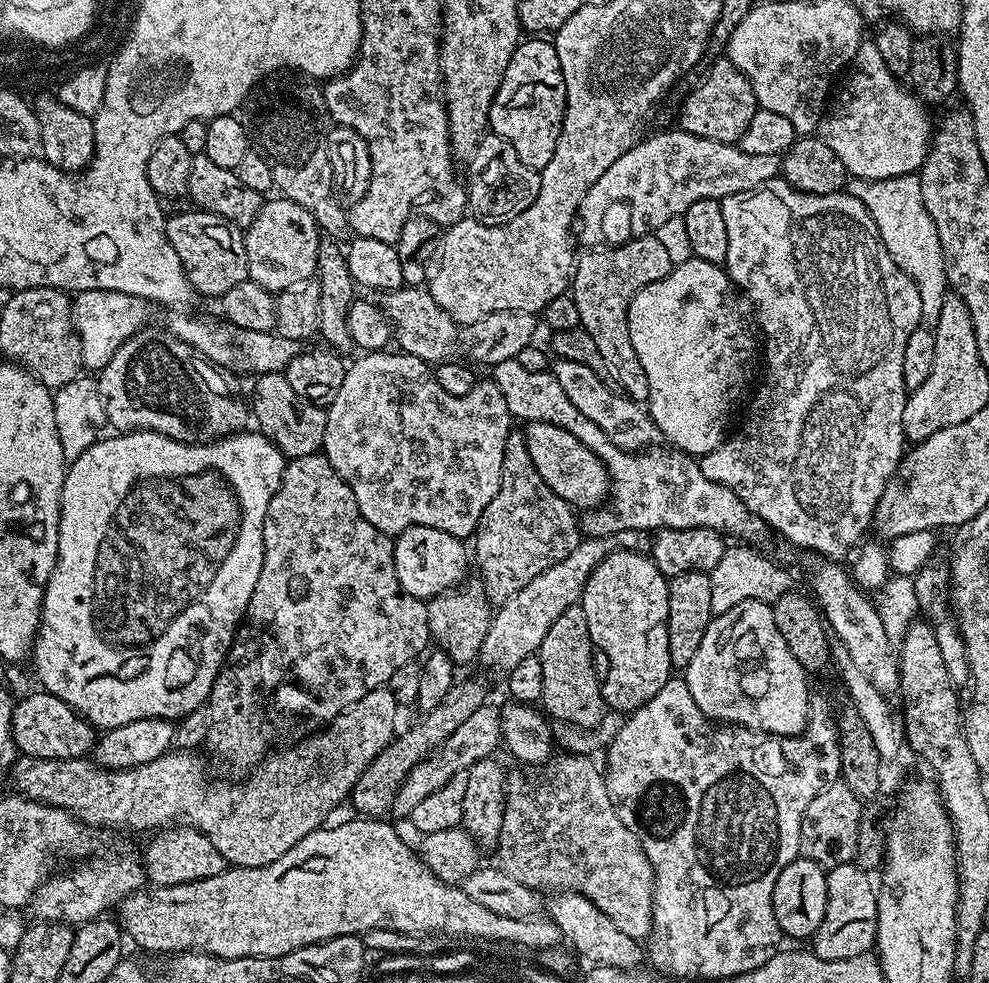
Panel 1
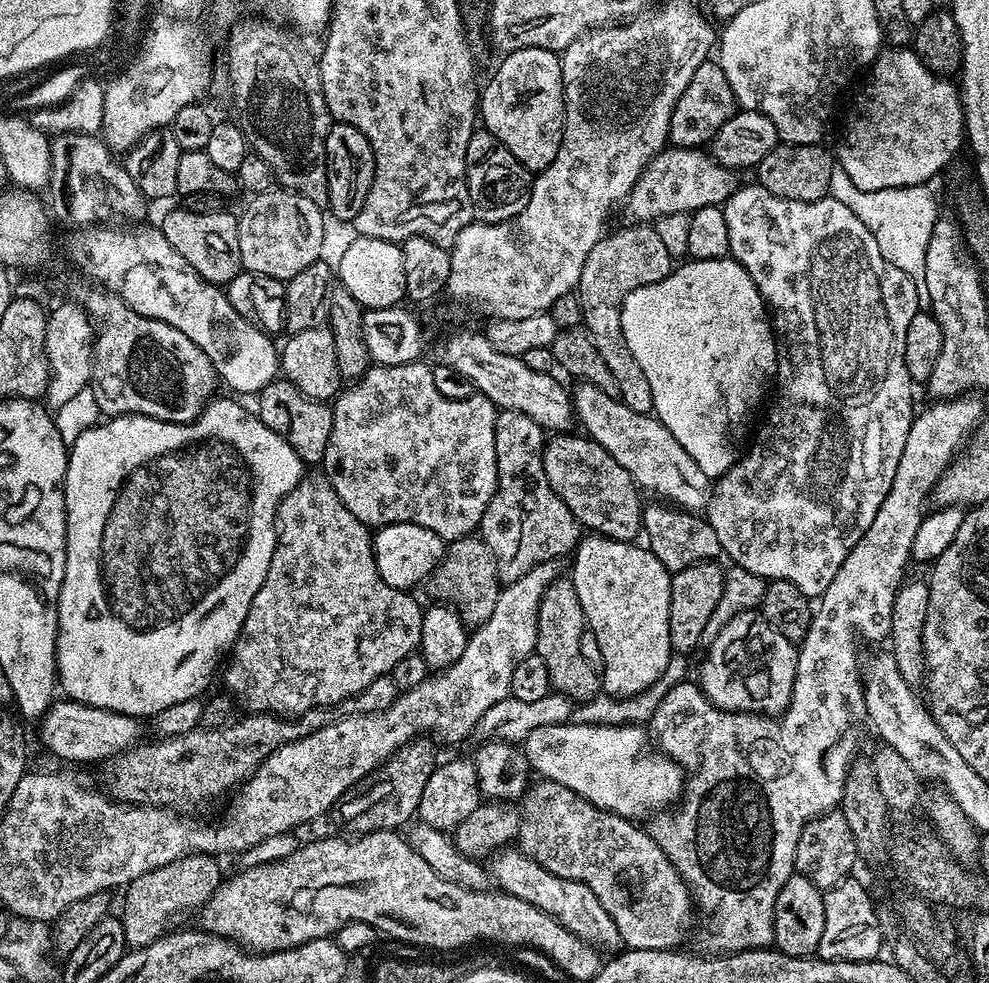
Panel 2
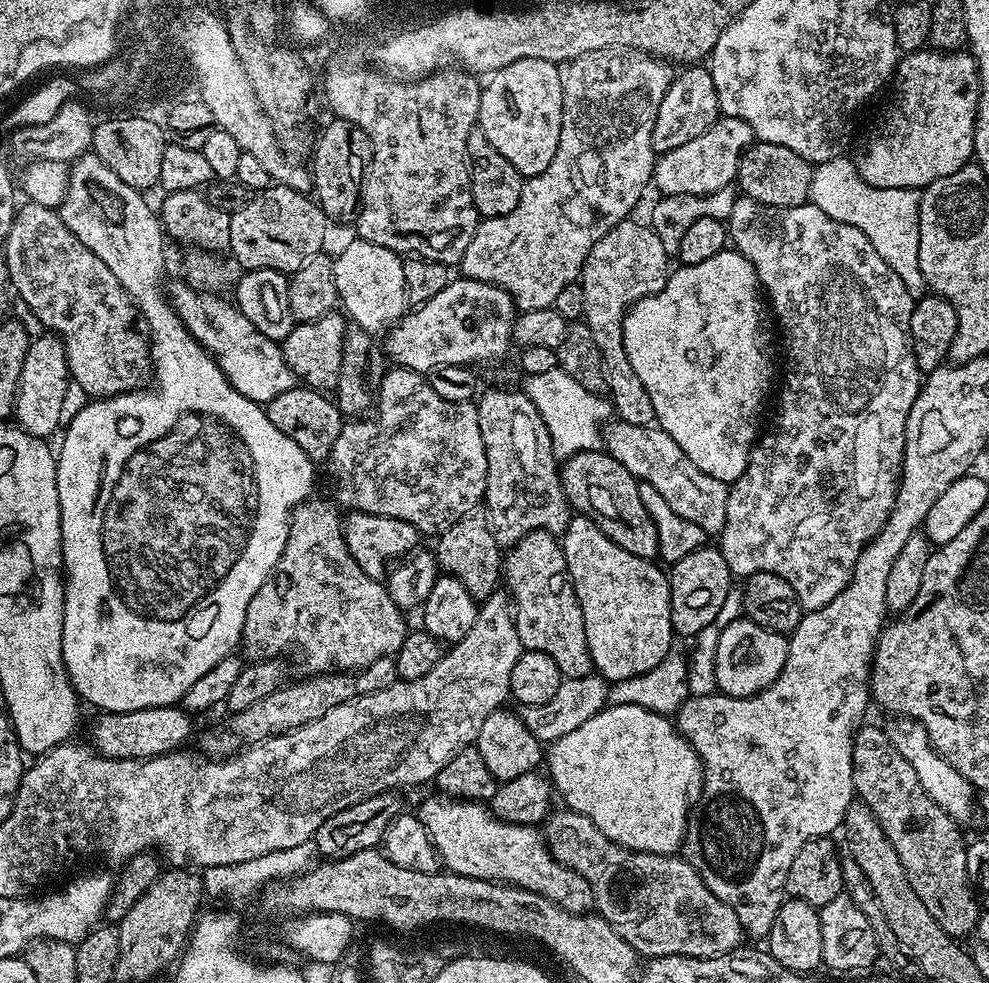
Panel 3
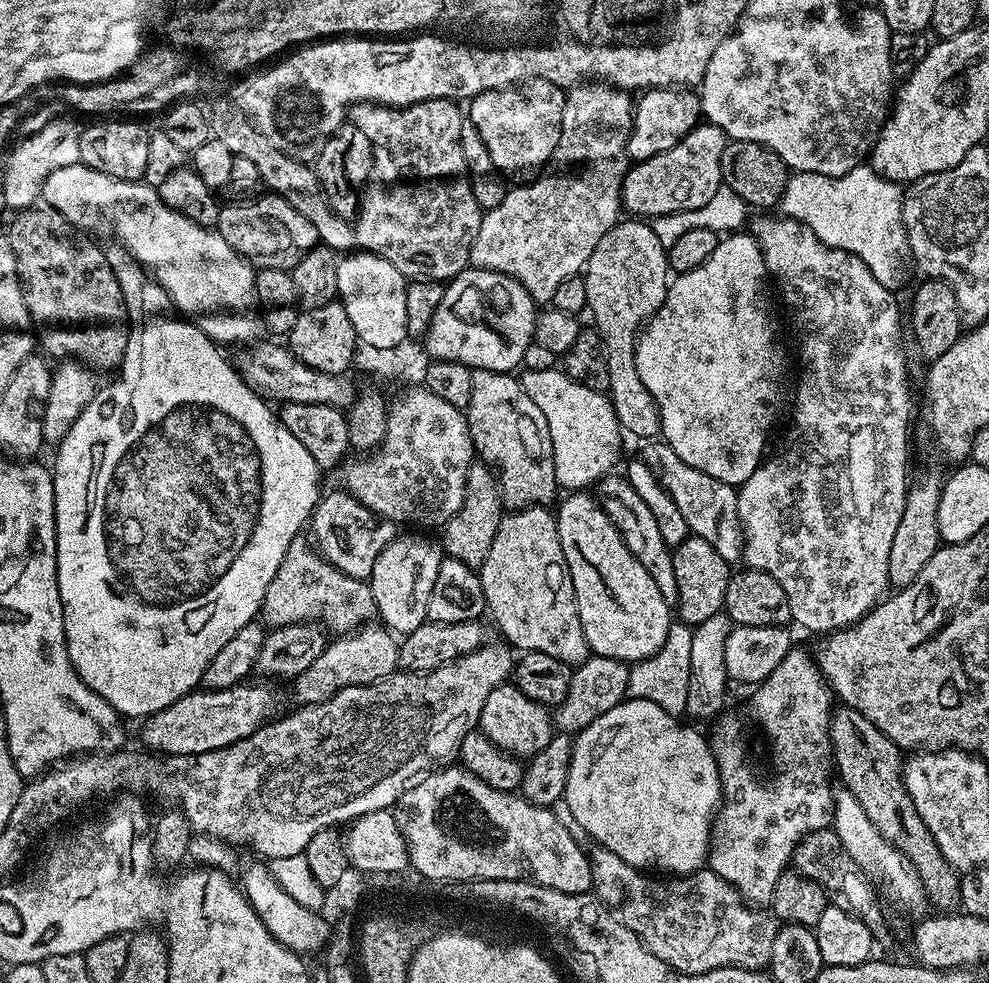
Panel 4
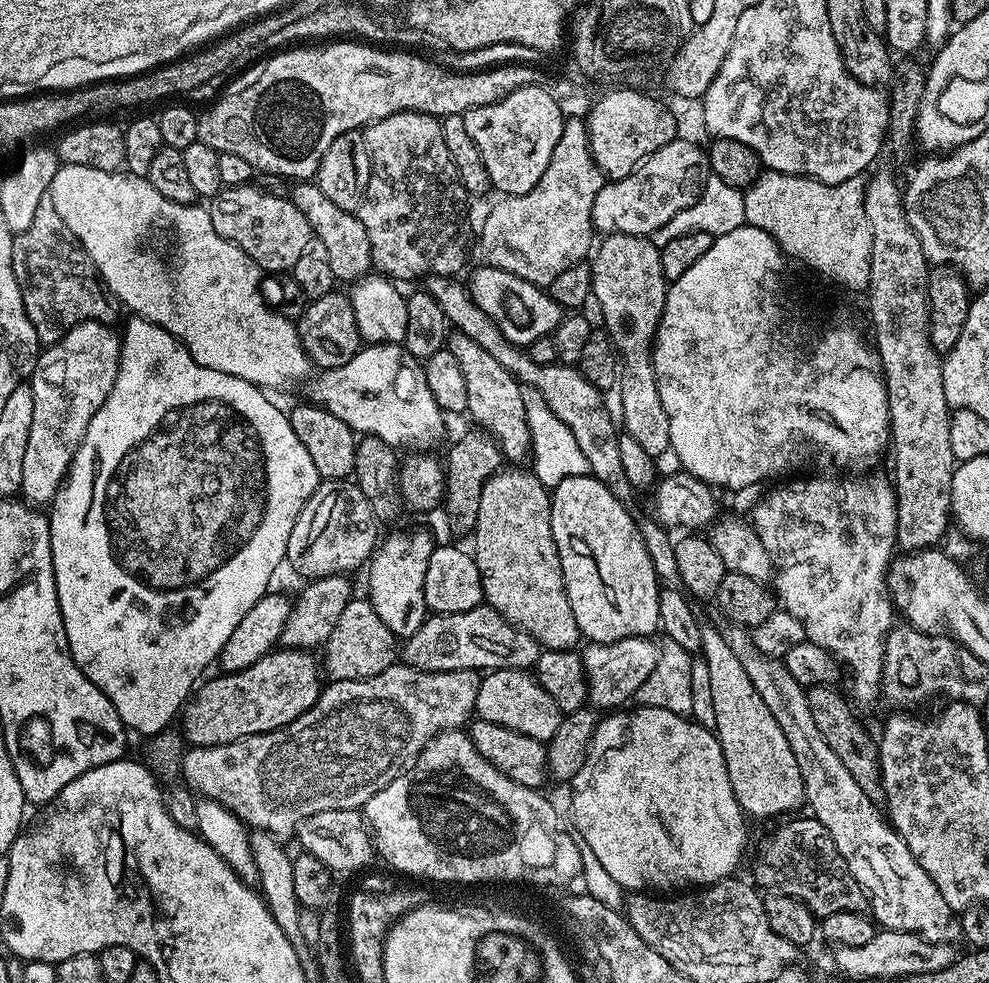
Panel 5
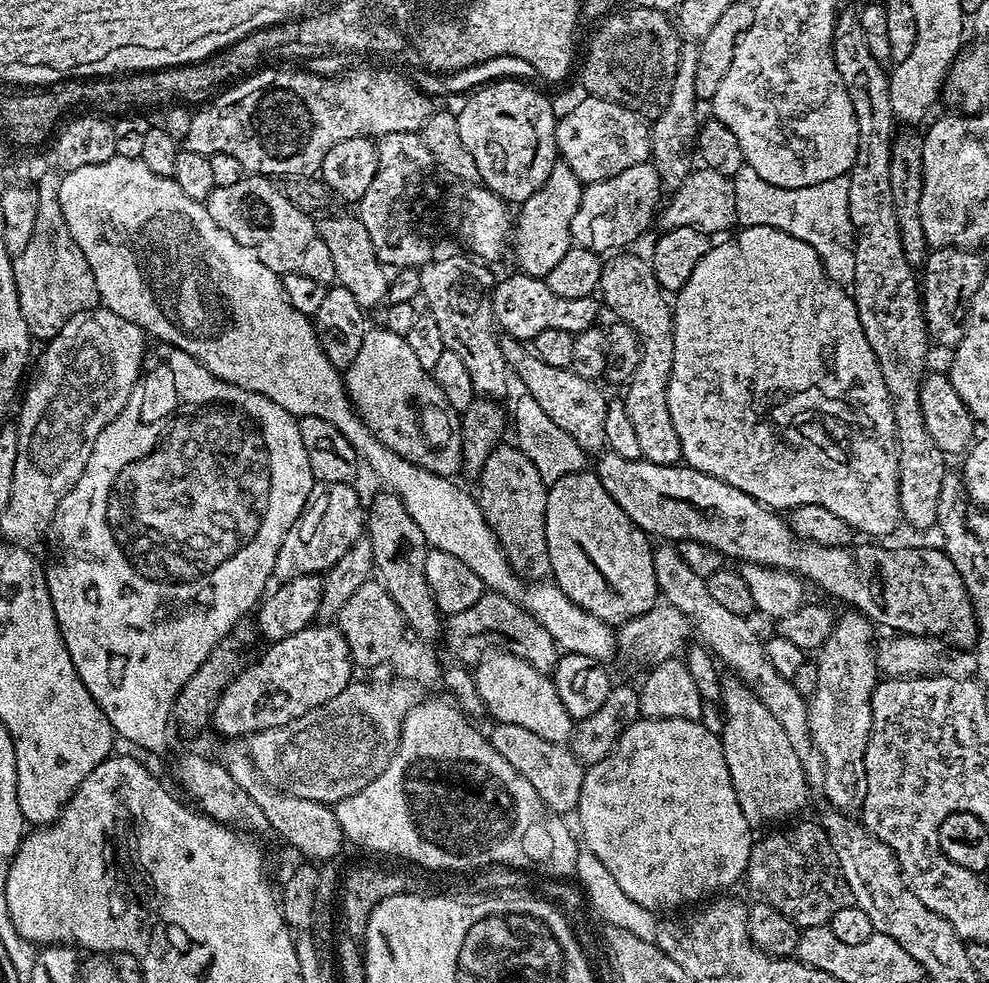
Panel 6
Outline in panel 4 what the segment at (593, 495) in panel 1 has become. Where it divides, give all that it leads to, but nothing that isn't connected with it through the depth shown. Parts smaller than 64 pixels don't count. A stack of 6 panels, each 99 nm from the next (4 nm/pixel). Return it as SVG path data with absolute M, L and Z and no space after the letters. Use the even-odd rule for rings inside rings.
M609 474L595 485L594 495L599 500L602 510L614 522L616 529L620 531L622 542L646 566L650 578L654 578L658 591L662 598L666 598L669 606L678 605L678 582L674 582L674 562L672 561L672 549L666 542L662 542L662 533L658 530L658 521L654 514L650 514L650 509L642 498L638 498L638 493L634 491L634 486L623 475Z

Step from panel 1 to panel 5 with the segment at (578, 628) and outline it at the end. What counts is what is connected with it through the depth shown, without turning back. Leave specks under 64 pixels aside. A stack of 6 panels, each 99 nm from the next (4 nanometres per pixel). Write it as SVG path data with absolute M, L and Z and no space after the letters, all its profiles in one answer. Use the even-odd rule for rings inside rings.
M501 467L482 488L482 502L478 504L478 518L474 529L474 555L478 574L482 574L484 598L489 606L501 612L514 627L521 628L523 632L534 637L541 649L575 649L581 643L582 637L578 622L574 622L574 610L570 610L570 598L566 598L564 589L562 562L558 558L558 546L552 533L552 497L535 472L523 472L520 468L523 467Z

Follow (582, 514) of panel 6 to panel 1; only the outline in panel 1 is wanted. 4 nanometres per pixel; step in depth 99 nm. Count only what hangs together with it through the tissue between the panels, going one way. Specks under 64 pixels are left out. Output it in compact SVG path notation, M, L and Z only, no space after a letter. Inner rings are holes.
M617 550L604 556L590 574L580 596L578 606L586 614L586 626L590 626L590 638L597 649L604 651L608 659L608 673L603 673L600 692L604 703L613 713L631 714L638 711L673 675L668 649L668 582L651 555L643 552Z

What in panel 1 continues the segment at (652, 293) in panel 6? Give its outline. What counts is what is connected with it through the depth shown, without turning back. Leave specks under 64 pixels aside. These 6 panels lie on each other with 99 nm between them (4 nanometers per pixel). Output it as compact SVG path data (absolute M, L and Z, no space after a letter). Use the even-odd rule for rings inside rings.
M655 234L585 252L588 253L585 256L583 253L576 261L570 285L570 294L578 306L580 327L590 334L590 338L594 338L609 373L613 377L616 375L615 387L634 401L647 401L650 378L646 378L646 370L642 370L638 354L634 354L634 342L630 342L628 307L638 290L665 280L672 273L674 265Z

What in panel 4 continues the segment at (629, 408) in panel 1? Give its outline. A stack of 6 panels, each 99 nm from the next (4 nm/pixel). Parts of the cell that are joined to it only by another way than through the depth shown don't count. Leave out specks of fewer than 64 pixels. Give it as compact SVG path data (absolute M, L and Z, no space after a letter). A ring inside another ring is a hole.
M648 442L643 445L642 459L648 463L658 482L674 498L674 506L678 506L682 518L686 518L686 526L691 535L706 538L718 554L729 562L739 561L744 554L744 531L738 518L737 489L718 478L710 478L710 474L702 474L702 470L694 470L669 444Z

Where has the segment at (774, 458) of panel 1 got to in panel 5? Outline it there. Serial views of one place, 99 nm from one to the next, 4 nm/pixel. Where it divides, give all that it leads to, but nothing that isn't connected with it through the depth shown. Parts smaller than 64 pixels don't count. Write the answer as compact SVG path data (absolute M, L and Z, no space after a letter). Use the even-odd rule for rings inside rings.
M796 480L793 484L777 483L752 508L751 527L756 529L762 546L766 546L766 554L770 554L770 562L774 569L774 588L778 593L779 603L783 611L794 614L804 624L804 635L818 646L822 646L831 656L836 657L841 665L848 664L848 672L852 675L852 692L864 704L872 704L878 700L878 689L884 675L884 641L894 627L894 605L888 594L888 565L894 559L896 545L896 523L898 510L896 509L896 490L891 483L880 488L880 504L860 504L860 488L856 484L839 484L836 480Z

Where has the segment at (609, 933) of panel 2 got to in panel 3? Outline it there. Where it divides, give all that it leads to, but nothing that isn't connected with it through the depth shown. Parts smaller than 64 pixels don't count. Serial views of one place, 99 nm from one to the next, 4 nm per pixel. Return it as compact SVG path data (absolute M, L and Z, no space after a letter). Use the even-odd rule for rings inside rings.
M435 795L421 802L418 815L430 834L439 863L447 871L458 876L525 888L544 896L567 912L588 914L593 911L590 882L552 857L543 831L530 824L511 824L500 820L492 815L487 803Z

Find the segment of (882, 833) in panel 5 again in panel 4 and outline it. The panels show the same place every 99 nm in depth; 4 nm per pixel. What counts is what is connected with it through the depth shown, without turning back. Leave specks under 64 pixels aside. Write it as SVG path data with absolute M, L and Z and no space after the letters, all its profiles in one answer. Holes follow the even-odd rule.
M846 790L835 793L831 827L838 834L840 845L844 847L850 860L856 862L869 877L877 876L888 887L894 903L901 904L908 912L926 904L924 883L918 870L912 865L912 859L906 854L900 853L886 838L882 838L882 834L874 828L870 818L866 818L866 810L862 810L862 806L858 802L858 798L854 798L854 794L850 794Z

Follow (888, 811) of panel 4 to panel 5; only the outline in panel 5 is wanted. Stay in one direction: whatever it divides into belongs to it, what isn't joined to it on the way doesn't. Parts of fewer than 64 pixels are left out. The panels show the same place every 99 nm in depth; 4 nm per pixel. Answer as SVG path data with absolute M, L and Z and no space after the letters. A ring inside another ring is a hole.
M814 684L807 689L808 701L810 702L810 714L814 714L814 723L822 738L826 738L826 746L842 758L842 766L850 770L854 782L866 790L868 797L879 801L882 796L882 785L880 783L880 750L875 739L864 736L852 708L835 692L835 687L826 684Z

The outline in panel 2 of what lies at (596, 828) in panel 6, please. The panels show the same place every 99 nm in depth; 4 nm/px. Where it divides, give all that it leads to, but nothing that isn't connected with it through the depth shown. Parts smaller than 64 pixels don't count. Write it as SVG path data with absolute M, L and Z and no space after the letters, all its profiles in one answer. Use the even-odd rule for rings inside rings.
M569 722L538 726L538 730L530 730L522 747L528 767L537 777L558 782L603 812L613 812L633 822L671 809L684 791L684 771L653 747L643 727L634 724Z

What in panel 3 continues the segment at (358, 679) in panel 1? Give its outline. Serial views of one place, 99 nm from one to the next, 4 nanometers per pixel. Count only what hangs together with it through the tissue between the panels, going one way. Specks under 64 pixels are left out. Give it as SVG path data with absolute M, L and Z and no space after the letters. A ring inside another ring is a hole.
M309 498L304 503L298 505L292 512L292 521L288 523L288 537L286 538L286 546L282 550L282 554L276 563L276 569L272 571L272 575L266 578L266 582L262 582L262 586L258 590L258 594L254 594L254 598L250 598L250 606L246 610L246 622L244 623L244 634L242 637L242 652L249 661L270 660L280 658L287 648L296 647L298 651L304 655L304 664L312 674L331 674L333 672L358 672L360 669L370 666L370 662L378 662L378 658L383 656L395 657L396 651L402 646L402 642L408 637L410 625L404 621L405 613L395 604L394 598L391 597L387 587L381 581L370 578L370 574L366 574L362 570L362 566L358 566L358 562L354 562L354 558L350 554L350 550L344 541L344 526L342 523L342 512L335 503L327 504L324 500L316 500L317 498Z

